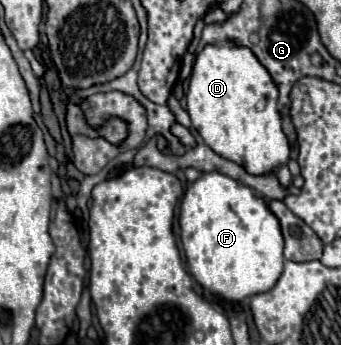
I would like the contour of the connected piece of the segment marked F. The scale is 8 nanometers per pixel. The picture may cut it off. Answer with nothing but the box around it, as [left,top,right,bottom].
[178,173,284,303]

